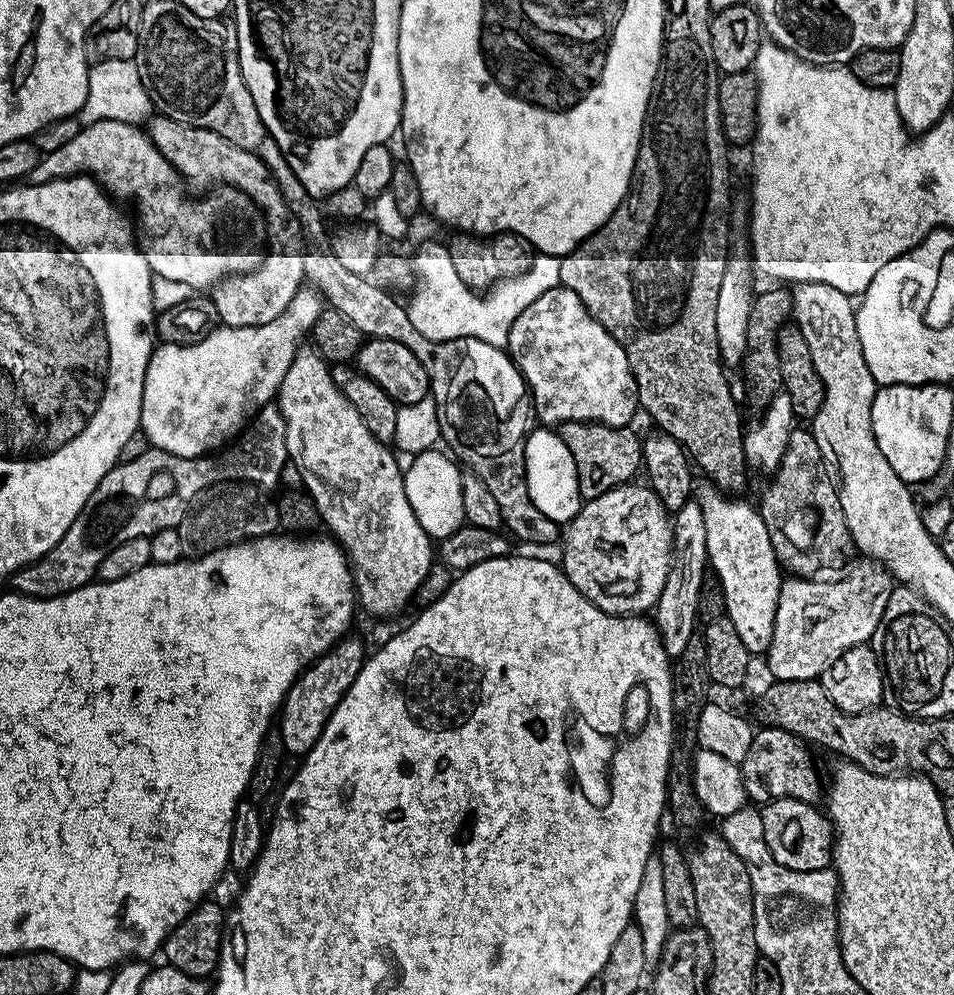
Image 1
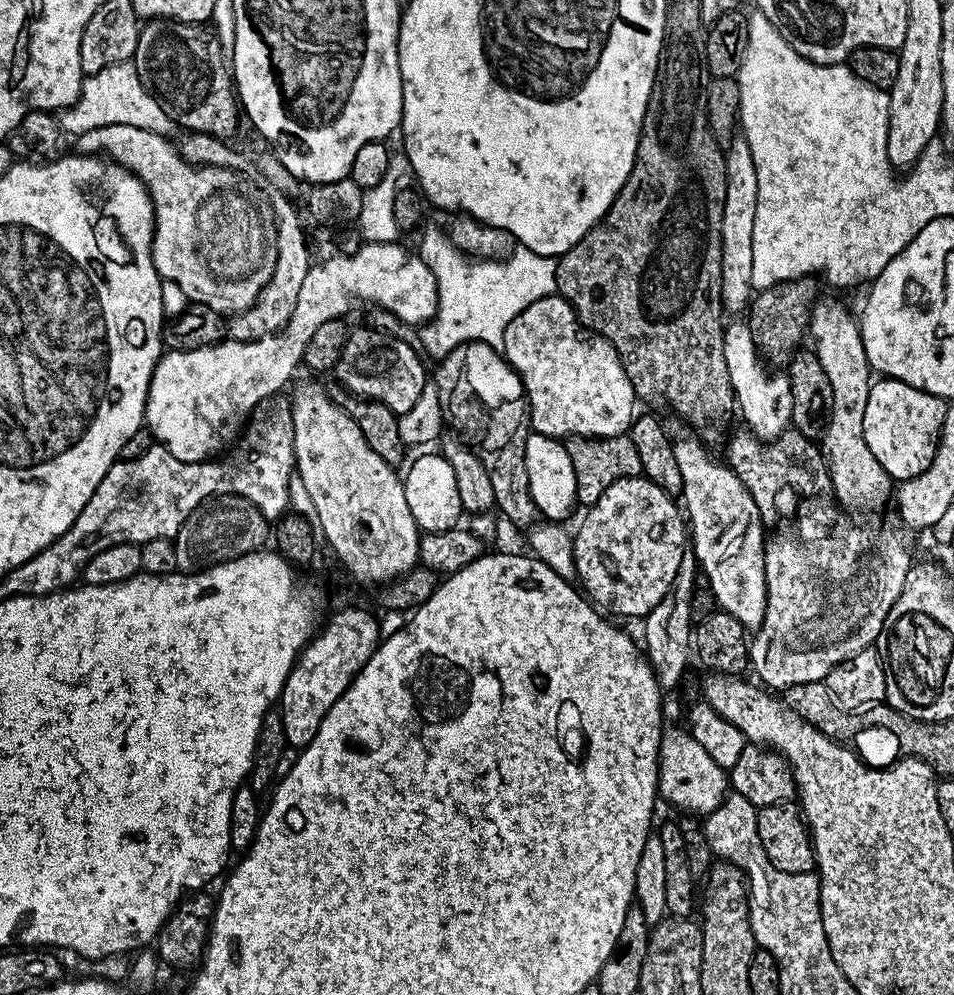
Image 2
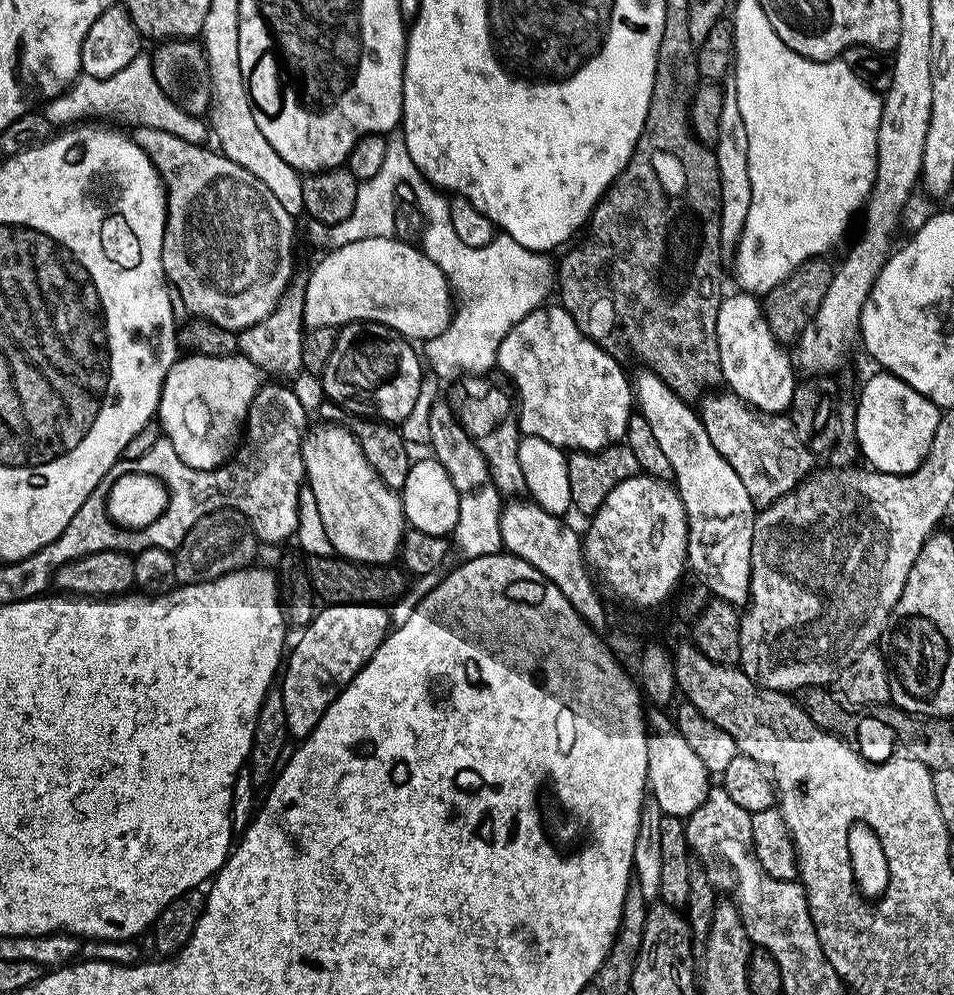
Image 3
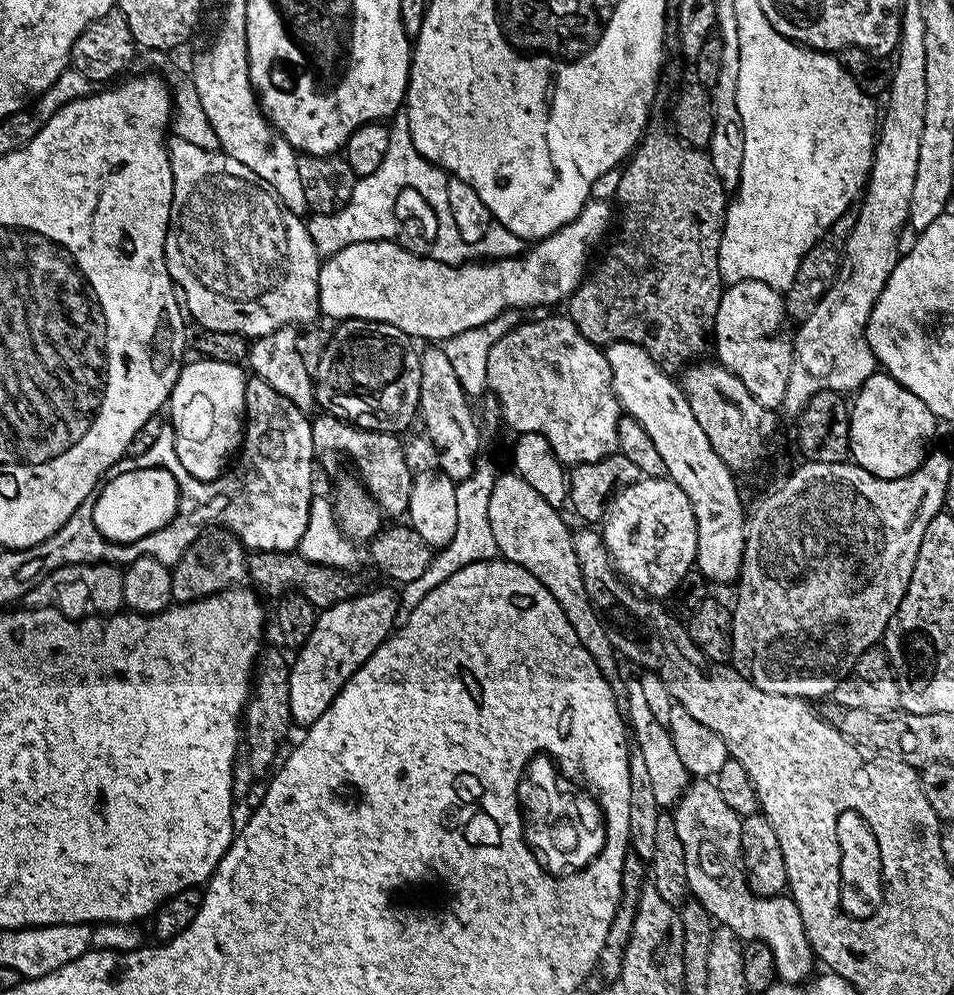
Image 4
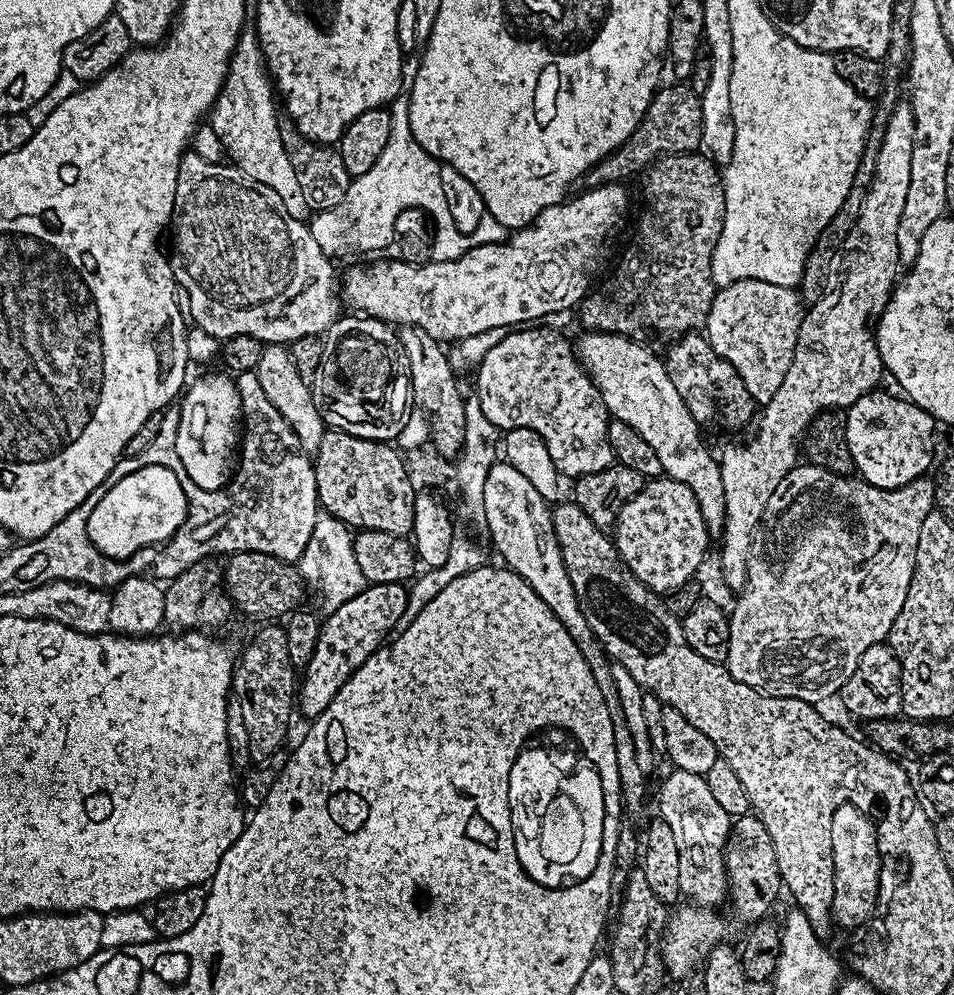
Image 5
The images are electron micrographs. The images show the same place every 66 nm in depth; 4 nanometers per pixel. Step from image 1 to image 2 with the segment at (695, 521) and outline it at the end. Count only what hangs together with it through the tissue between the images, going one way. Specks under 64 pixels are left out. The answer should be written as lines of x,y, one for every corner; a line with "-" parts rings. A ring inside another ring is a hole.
686,552
681,559
678,571
674,574
674,580
670,584
670,590
663,595
654,610
648,612
644,618
644,653
648,657
648,662
656,674
656,680
663,691
673,690
683,681
682,674
686,670
689,658
692,658
692,635
694,632
694,621
692,618
693,590
698,586
699,564
696,556
691,552

